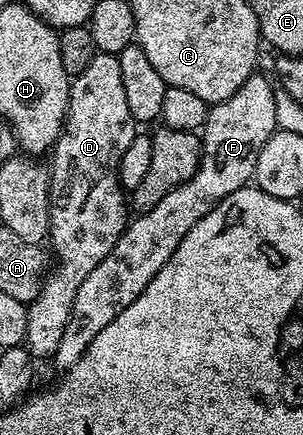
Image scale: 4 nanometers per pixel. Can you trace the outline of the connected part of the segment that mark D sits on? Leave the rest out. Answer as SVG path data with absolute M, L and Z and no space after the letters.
M95 53L92 65L84 69L84 73L73 76L70 84L70 100L66 110L66 124L62 127L62 135L52 148L54 160L48 163L50 168L50 233L49 246L54 246L54 255L58 264L43 278L38 296L27 306L27 335L24 346L35 360L49 360L60 345L60 337L64 337L64 325L68 325L68 317L72 313L72 301L76 301L76 293L80 285L84 285L84 277L112 253L112 245L120 241L126 231L128 199L118 182L118 166L121 157L136 134L136 124L132 113L128 113L128 100L124 98L124 81L120 77L120 61L117 55Z

